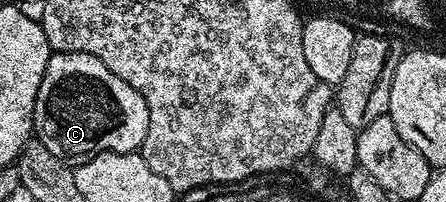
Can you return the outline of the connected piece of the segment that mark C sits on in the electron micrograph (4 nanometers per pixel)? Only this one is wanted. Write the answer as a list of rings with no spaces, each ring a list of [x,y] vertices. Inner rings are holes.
[[[82,51],[50,54],[35,97],[33,135],[55,157],[84,161],[104,151],[137,151],[143,137],[147,137],[148,124],[147,101],[123,77],[115,77],[99,57]]]

